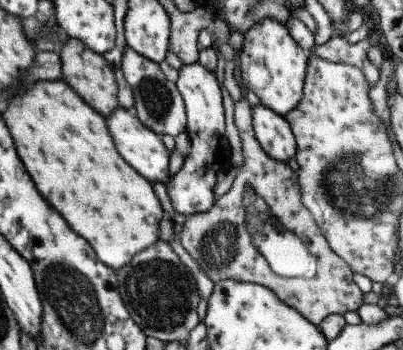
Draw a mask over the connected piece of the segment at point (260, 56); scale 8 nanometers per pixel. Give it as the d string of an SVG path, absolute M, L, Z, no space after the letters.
M262 19L242 34L239 48L239 69L241 79L247 91L252 91L259 103L284 117L302 97L303 79L305 76L306 51L292 41L285 25L274 19Z

